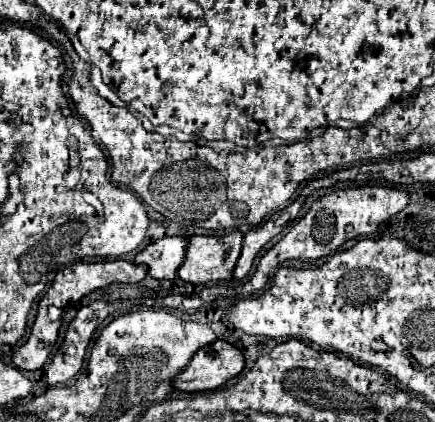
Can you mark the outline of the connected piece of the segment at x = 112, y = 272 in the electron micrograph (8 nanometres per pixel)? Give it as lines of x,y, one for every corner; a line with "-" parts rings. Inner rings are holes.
115,259
115,261
97,261
97,263
73,263
73,265
65,265
53,279
51,287
47,289
47,293
43,295
43,303
41,305
55,305
55,307
67,307
69,303
79,301
81,297
89,295
95,289
107,287
111,283
141,283
147,277
147,265
135,265
123,259

